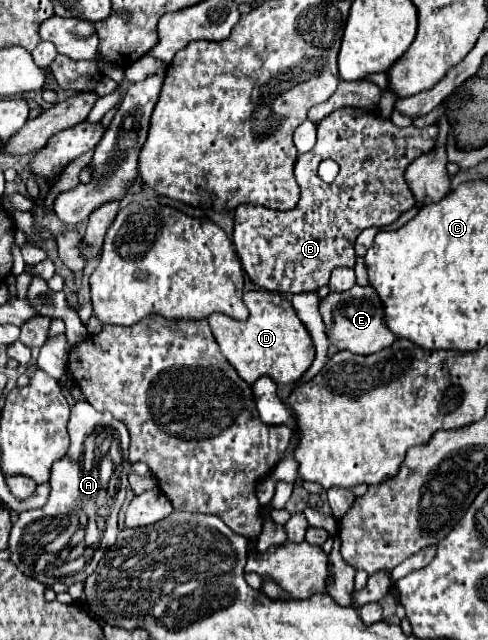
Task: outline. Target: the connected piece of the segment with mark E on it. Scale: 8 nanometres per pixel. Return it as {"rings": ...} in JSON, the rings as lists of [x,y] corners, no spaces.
{"rings":[[[354,285],[344,293],[330,293],[320,301],[320,313],[326,325],[326,333],[332,345],[338,349],[352,351],[356,355],[372,355],[386,347],[390,347],[398,337],[388,329],[384,321],[384,305],[374,291],[374,287],[358,287]]]}

